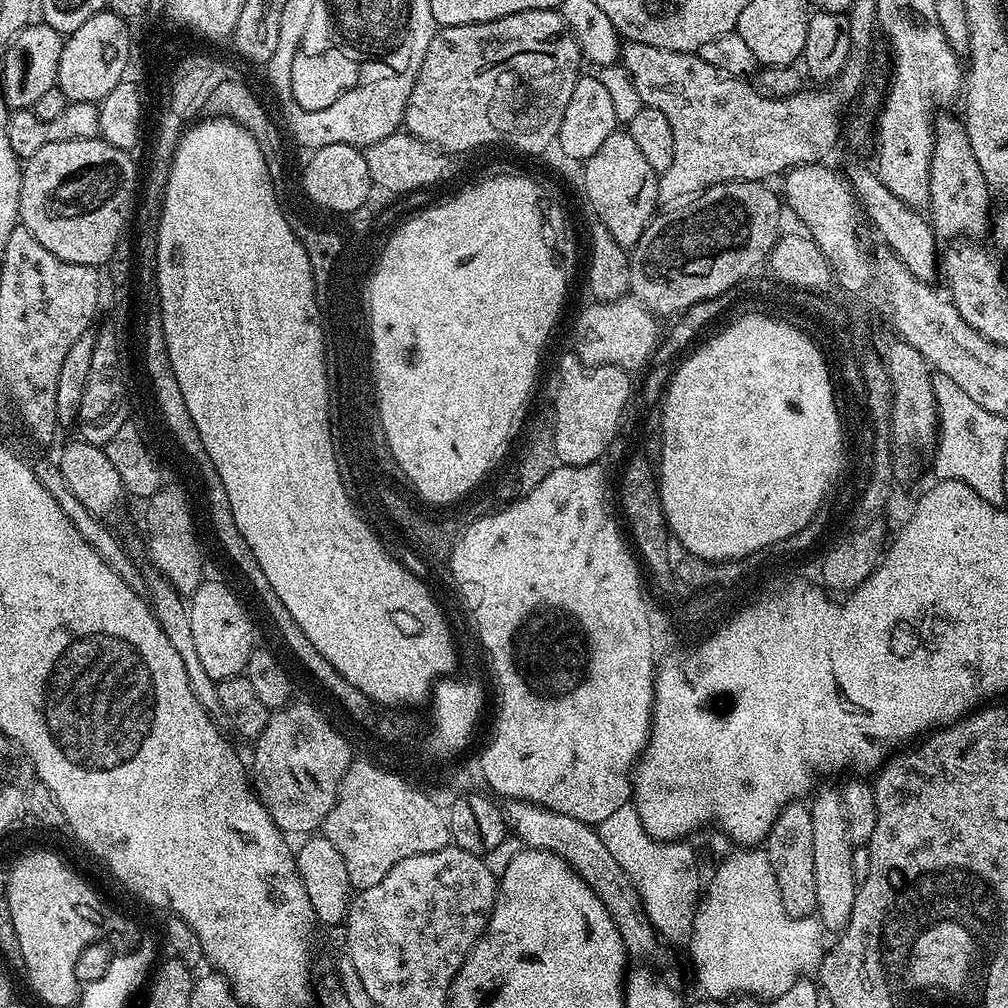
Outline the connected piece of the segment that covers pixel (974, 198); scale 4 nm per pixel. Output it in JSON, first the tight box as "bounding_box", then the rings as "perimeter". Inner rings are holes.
{"bounding_box":[928,115,990,238],"perimeter":[[[937,115],[934,120],[935,146],[932,147],[930,178],[928,179],[928,213],[933,232],[939,237],[976,238],[983,235],[990,224],[990,195],[981,167],[970,149],[964,125],[959,119]],[[962,235],[968,236],[962,236]]]}

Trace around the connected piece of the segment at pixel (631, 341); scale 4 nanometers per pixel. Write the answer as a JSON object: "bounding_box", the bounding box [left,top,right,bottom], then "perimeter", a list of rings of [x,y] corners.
{"bounding_box":[571,298,658,370],"perimeter":[[[635,298],[592,302],[589,308],[581,310],[572,328],[571,351],[590,368],[614,366],[625,370],[643,369],[653,359],[651,356],[658,348],[656,324],[657,317]]]}

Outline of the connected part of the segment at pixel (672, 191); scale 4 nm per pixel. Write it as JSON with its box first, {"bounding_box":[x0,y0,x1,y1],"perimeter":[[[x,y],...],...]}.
{"bounding_box":[622,41,842,206],"perimeter":[[[627,41],[622,48],[622,67],[628,72],[631,80],[631,89],[636,91],[638,98],[641,99],[643,107],[658,110],[670,122],[672,137],[674,138],[674,158],[670,166],[664,172],[659,173],[656,185],[656,195],[659,203],[664,206],[671,205],[673,202],[683,201],[701,192],[712,188],[716,184],[722,184],[725,180],[758,180],[761,182],[771,181],[771,176],[779,177],[788,171],[789,168],[796,168],[799,164],[818,164],[827,161],[828,155],[832,152],[832,147],[836,144],[836,139],[841,139],[842,124],[840,128],[840,108],[836,105],[836,96],[832,92],[808,92],[801,90],[795,92],[790,98],[762,98],[756,89],[752,87],[747,79],[731,76],[726,70],[710,66],[695,52],[675,52],[674,50],[662,50],[661,48],[651,48],[642,42]]]}

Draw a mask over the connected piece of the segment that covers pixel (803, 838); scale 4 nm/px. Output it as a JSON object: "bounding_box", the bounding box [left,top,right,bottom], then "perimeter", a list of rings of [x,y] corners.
{"bounding_box":[766,802,815,918],"perimeter":[[[804,802],[788,804],[778,814],[768,832],[766,855],[772,867],[780,901],[793,918],[808,918],[815,913],[814,894],[814,826],[809,805]]]}

